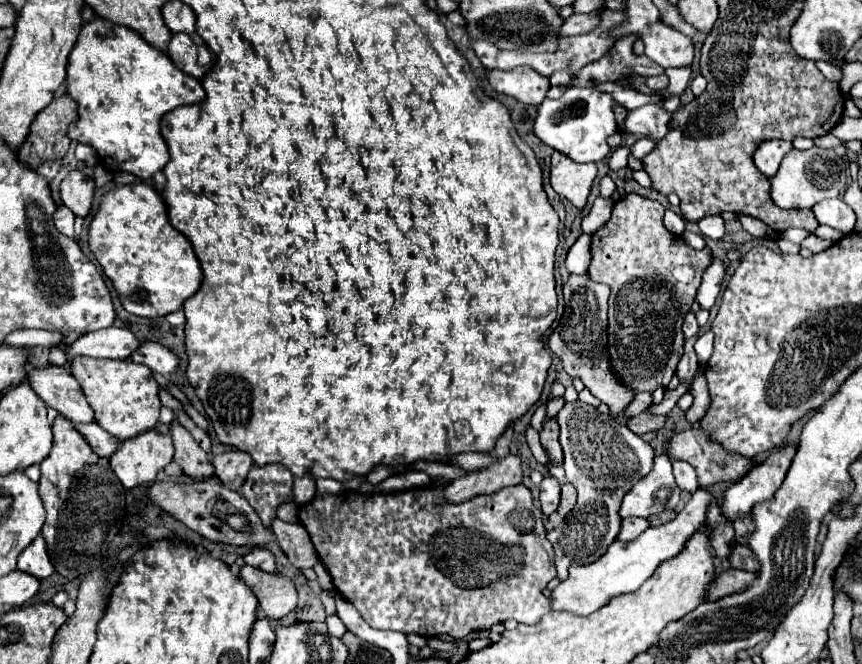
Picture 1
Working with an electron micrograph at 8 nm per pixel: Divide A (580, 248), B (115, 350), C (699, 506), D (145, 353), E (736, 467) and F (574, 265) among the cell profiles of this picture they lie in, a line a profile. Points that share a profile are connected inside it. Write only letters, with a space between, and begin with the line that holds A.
A F
B
C
D
E

